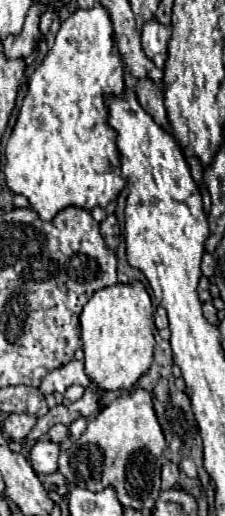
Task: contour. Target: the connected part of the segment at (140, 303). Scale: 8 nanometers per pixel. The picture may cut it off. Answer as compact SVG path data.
M141 283L113 285L95 293L81 313L81 339L85 353L85 373L101 391L131 389L153 365L153 311L151 297Z

